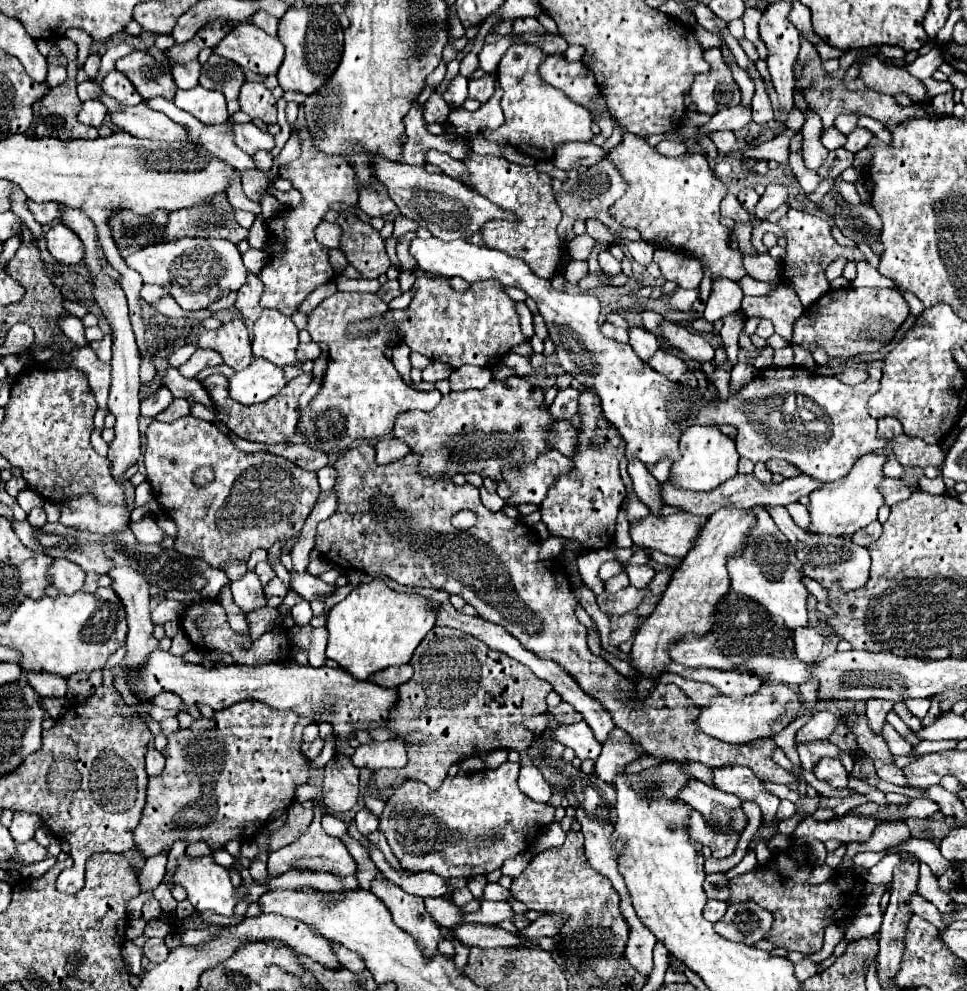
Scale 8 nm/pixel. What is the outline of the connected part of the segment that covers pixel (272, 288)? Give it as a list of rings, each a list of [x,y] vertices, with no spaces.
[[[301,128],[299,134],[303,136],[301,156],[281,166],[279,174],[293,182],[293,188],[301,192],[303,202],[299,206],[281,210],[277,216],[265,220],[271,232],[271,240],[281,244],[283,250],[273,254],[271,262],[259,274],[261,282],[265,284],[265,292],[259,300],[261,308],[279,308],[281,312],[287,312],[287,316],[299,308],[299,304],[305,300],[305,296],[313,288],[335,278],[335,272],[329,264],[329,248],[315,240],[315,228],[319,226],[319,222],[325,220],[325,214],[329,212],[331,204],[335,202],[357,204],[355,170],[347,162],[343,162],[339,156],[323,154],[313,144],[311,134],[305,128]]]

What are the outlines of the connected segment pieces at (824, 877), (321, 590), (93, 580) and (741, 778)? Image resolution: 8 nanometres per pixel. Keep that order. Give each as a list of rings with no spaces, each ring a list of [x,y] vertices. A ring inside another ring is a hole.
[[[827,864],[817,866],[817,868],[813,868],[813,874],[811,874],[811,878],[809,878],[809,884],[823,884],[823,882],[827,882],[831,876],[833,876],[833,868],[829,868]]]
[[[289,572],[291,574],[291,588],[299,592],[305,600],[325,600],[327,594],[335,590],[335,586],[325,584],[321,578],[315,578],[307,572]]]
[[[89,572],[87,578],[85,578],[83,592],[91,592],[93,594],[101,586],[111,586],[111,578],[109,576],[103,576],[103,574],[97,574],[97,572]]]
[[[725,766],[713,770],[715,788],[739,796],[743,802],[755,802],[761,808],[763,824],[769,826],[779,808],[779,798],[765,790],[765,782],[759,780],[747,766]]]

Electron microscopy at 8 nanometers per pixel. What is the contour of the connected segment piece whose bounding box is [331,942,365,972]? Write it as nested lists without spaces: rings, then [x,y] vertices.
[[[331,942],[331,950],[335,952],[335,956],[337,956],[337,960],[339,960],[339,964],[343,968],[347,968],[351,972],[365,970],[365,962],[363,962],[363,958],[357,952],[353,952],[353,950],[345,948],[343,944],[337,944],[337,942]]]

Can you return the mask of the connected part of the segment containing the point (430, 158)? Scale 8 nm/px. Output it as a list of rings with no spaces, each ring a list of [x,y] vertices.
[[[429,150],[429,152],[425,152],[425,158],[427,158],[427,162],[429,162],[429,164],[439,166],[439,168],[441,168],[441,172],[443,172],[443,174],[447,174],[447,176],[461,178],[461,176],[465,174],[463,164],[461,164],[459,160],[455,160],[455,158],[451,158],[451,156],[449,156],[449,154],[445,154],[445,152]]]

